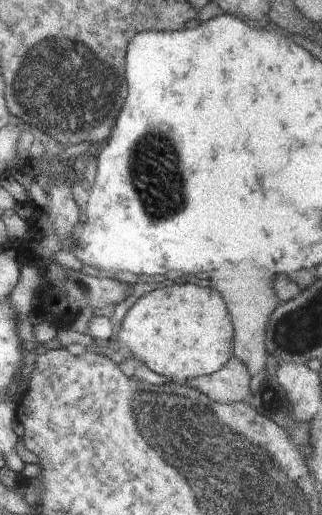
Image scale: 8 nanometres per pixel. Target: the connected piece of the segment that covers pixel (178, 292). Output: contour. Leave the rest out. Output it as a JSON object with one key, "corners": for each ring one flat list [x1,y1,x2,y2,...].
{"corners":[[177,282,170,287,157,287,149,290,129,308,123,320,116,328,115,347,126,353,126,357,138,358,154,373,173,379,182,377,204,377,221,370,233,355,233,339,235,329,231,315,227,310,223,295,214,287,200,286,192,283]]}

